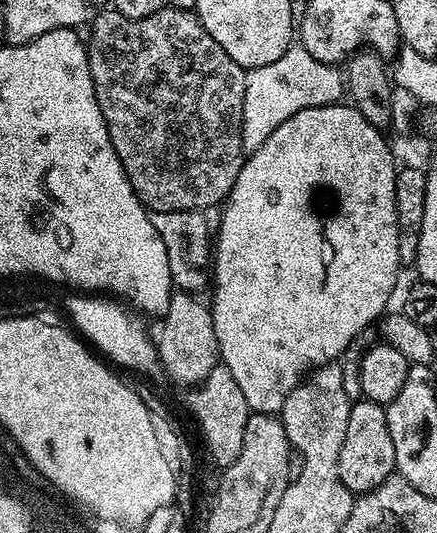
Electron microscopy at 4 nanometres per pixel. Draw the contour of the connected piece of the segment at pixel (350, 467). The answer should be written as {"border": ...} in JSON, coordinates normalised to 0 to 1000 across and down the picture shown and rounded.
{"border":[[[838,750],[803,756],[799,803],[789,803],[789,833],[780,833],[776,857],[780,908],[803,919],[805,929],[819,931],[844,925],[904,887],[899,818],[890,818],[890,788],[879,756]]]}

